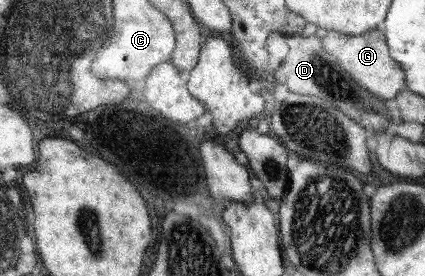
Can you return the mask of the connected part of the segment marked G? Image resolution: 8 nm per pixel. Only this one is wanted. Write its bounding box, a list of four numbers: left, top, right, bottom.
[323,28,407,101]

